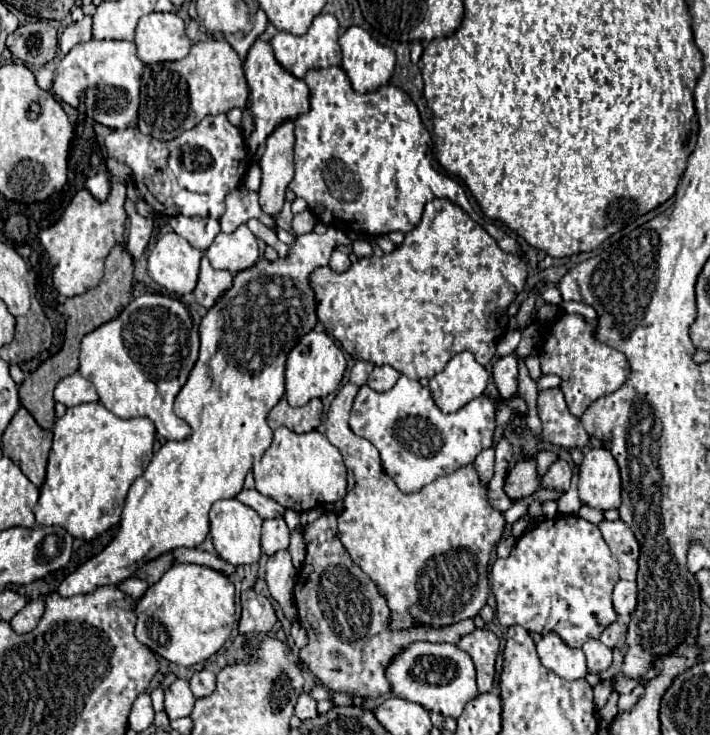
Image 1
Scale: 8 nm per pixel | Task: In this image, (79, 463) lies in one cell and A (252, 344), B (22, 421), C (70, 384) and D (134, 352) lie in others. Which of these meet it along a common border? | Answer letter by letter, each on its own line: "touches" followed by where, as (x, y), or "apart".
A: touches (130, 485)
B: touches (47, 458)
C: touches (82, 403)
D: touches (128, 418)

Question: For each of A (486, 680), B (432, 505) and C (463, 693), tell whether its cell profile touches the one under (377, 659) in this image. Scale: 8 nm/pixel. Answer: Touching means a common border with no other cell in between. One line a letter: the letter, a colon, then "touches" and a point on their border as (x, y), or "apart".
A: touches (464, 635)
B: touches (383, 596)
C: touches (402, 651)

